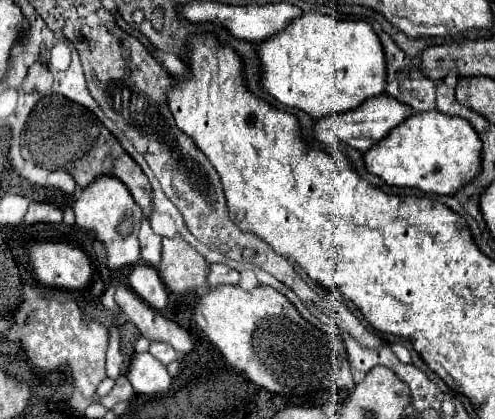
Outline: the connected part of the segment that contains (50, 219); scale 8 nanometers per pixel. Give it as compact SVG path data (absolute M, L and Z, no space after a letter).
M31 203L25 215L25 223L61 223L63 211L49 203Z

